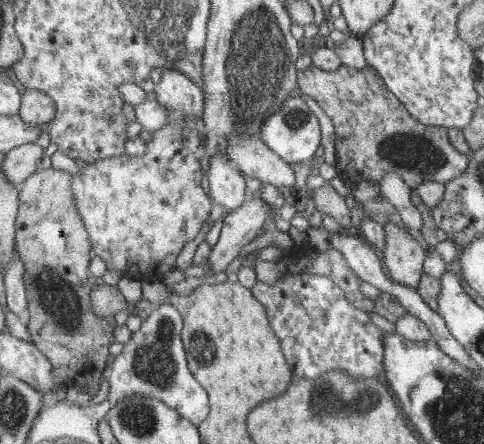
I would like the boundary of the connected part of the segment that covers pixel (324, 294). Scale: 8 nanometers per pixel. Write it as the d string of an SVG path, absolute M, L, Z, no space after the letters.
M293 265L275 284L259 280L252 289L258 300L262 300L270 312L272 324L282 340L284 352L290 364L294 364L296 380L323 379L326 374L334 370L344 370L344 374L356 376L356 378L377 378L378 374L385 370L385 345L382 342L384 332L378 324L374 324L369 312L354 305L348 299L345 289L333 278L297 270L294 275L286 275L292 270Z

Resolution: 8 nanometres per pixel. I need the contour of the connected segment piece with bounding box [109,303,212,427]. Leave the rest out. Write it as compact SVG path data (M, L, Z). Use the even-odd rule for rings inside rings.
M172 304L153 307L141 329L132 333L131 340L125 343L123 352L112 364L113 370L109 374L109 400L112 404L135 397L154 398L166 402L199 427L206 422L212 412L211 397L208 390L196 380L192 369L188 368L184 328L184 316Z

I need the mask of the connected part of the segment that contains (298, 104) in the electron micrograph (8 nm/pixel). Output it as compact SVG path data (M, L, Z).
M297 95L290 96L284 107L276 115L267 119L260 136L272 151L278 153L289 163L301 162L308 165L316 161L323 149L320 118L310 110L306 100Z

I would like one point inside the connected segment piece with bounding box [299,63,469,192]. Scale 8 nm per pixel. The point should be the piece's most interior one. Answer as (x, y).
(375, 132)

